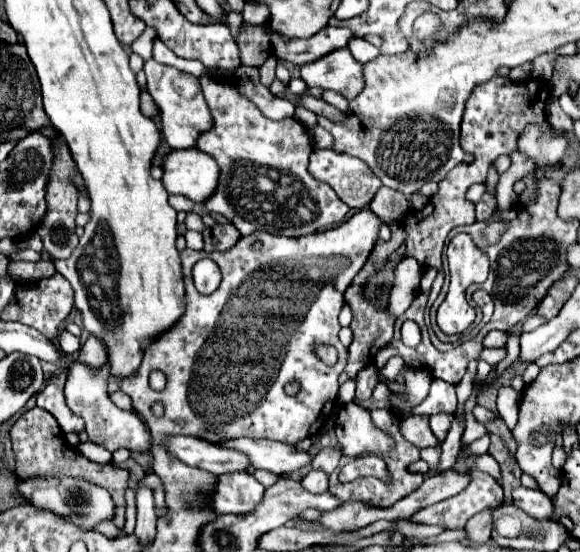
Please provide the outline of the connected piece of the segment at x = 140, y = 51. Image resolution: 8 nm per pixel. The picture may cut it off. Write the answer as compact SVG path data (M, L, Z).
M147 27L145 31L131 44L133 53L147 61L152 58L153 39L157 36L155 29Z

